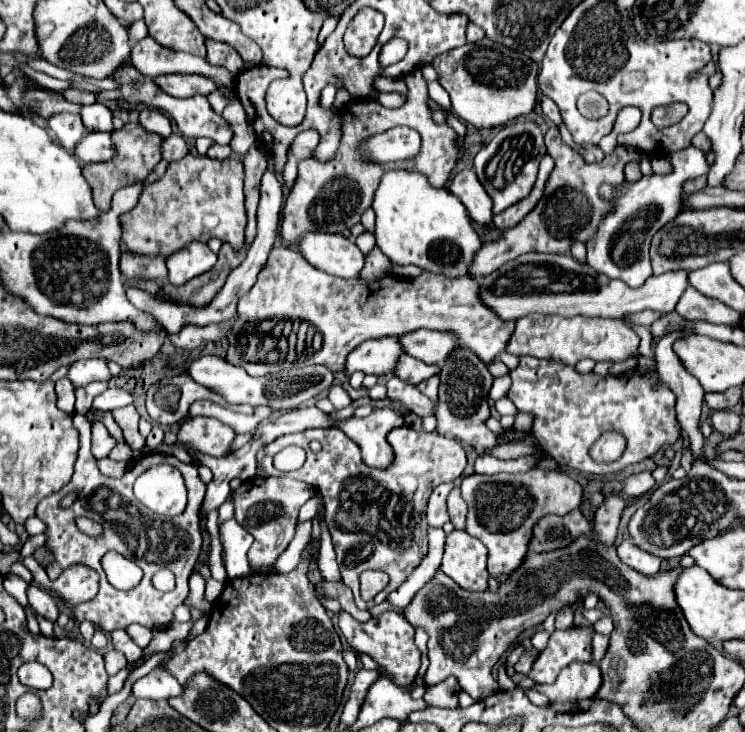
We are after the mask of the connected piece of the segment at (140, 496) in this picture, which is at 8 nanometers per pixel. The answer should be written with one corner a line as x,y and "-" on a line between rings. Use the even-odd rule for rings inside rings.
170,465
150,467
136,479
134,495
140,503
160,515
178,515
187,504
182,473

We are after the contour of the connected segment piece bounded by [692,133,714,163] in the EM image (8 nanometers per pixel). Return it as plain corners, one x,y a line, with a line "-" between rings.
698,133
696,137
694,137
694,141
692,141
698,149
702,149
704,153
706,153
706,157
708,157
708,163
712,163
712,159
714,159
714,153
712,153
712,145
710,145
710,141
708,141
708,137
704,135
704,133

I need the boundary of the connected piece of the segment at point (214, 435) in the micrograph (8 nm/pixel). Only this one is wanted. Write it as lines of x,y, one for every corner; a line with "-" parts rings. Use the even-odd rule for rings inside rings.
212,417
186,419
178,429
178,443
190,447
196,453
226,457
234,439
234,431

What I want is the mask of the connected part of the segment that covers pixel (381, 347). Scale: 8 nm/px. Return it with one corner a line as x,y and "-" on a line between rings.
386,337
386,339
370,339
358,345
346,361
346,375
350,377
354,371
364,371
366,375
388,375
394,373
396,363
400,355
404,353
404,347
400,347
398,337

